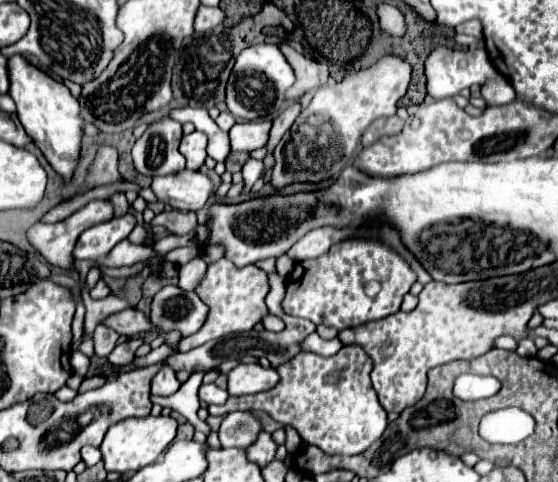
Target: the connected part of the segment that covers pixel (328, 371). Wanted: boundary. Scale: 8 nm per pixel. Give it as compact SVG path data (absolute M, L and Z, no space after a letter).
M341 347L341 351L333 357L323 357L323 355L305 351L305 353L301 353L301 357L295 357L293 361L289 361L289 365L277 367L277 371L281 375L281 381L277 387L263 391L263 393L255 393L255 395L229 397L229 401L225 405L221 405L221 407L209 405L207 411L209 411L209 415L227 415L231 411L267 411L275 421L295 427L299 431L301 439L305 439L309 445L323 449L325 453L359 455L365 449L369 449L369 445L373 445L377 439L381 439L381 435L385 433L385 429L389 425L387 413L379 405L377 395L371 387L371 379L369 379L371 369L373 369L373 363L361 347Z

